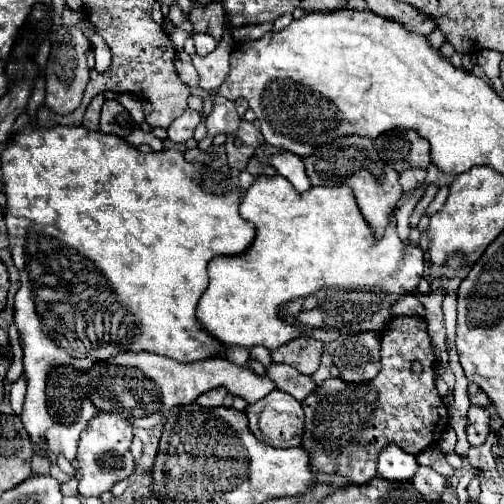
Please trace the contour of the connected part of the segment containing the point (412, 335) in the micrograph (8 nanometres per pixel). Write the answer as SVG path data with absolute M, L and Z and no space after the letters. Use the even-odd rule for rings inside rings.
M393 317L387 327L383 329L381 333L381 371L375 379L367 381L367 383L347 383L343 379L327 379L323 381L305 401L303 401L303 409L305 409L305 435L303 435L303 443L301 447L311 455L311 467L313 471L321 471L321 473L337 473L337 475L343 475L347 477L351 483L357 483L357 485L363 485L367 483L369 479L373 479L377 475L377 453L381 451L381 447L389 445L389 443L395 443L399 445L403 451L411 453L411 455L419 455L425 447L433 445L439 441L441 433L449 427L449 413L447 413L447 405L443 403L441 395L437 393L437 387L435 387L435 351L433 351L433 345L431 345L431 337L429 337L429 331L427 331L427 321L423 317ZM413 361L419 361L423 365L423 371L417 375L411 371L411 365Z

